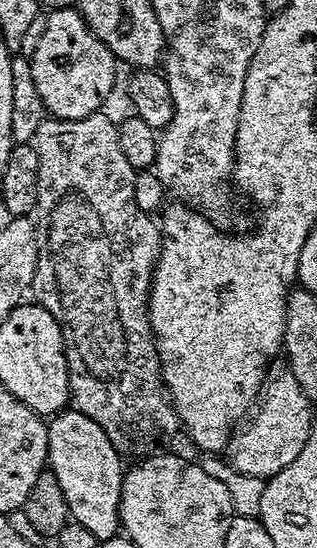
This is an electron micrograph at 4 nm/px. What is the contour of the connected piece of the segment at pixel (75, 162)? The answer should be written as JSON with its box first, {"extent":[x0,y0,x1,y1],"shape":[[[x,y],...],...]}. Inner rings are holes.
{"extent":[31,112,175,458],"shape":[[[98,112],[80,118],[79,120],[63,120],[46,116],[43,124],[35,131],[32,145],[35,148],[35,156],[39,156],[39,192],[37,193],[37,209],[35,211],[35,225],[37,227],[37,263],[35,264],[35,276],[31,287],[31,294],[36,305],[47,308],[51,316],[61,329],[61,341],[63,343],[63,355],[65,365],[68,367],[69,396],[72,405],[79,412],[83,412],[89,419],[95,420],[103,432],[106,432],[108,440],[117,453],[122,456],[131,454],[133,458],[148,455],[164,436],[169,424],[175,420],[175,414],[168,405],[165,406],[155,399],[149,398],[145,390],[141,390],[141,382],[137,379],[137,366],[133,363],[133,349],[141,342],[141,333],[147,330],[147,295],[149,283],[153,281],[153,266],[157,262],[157,254],[161,250],[161,234],[156,221],[148,213],[139,208],[135,202],[135,180],[138,171],[131,164],[127,164],[127,156],[123,156],[123,148],[119,148],[119,136],[117,135],[118,123],[112,122],[105,112]]]}

